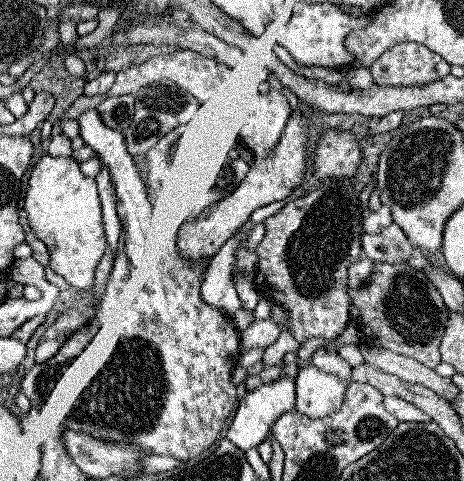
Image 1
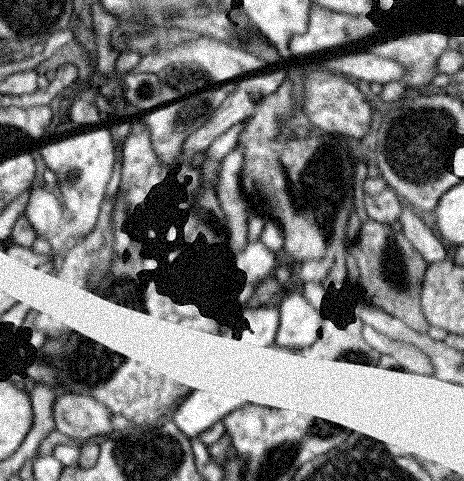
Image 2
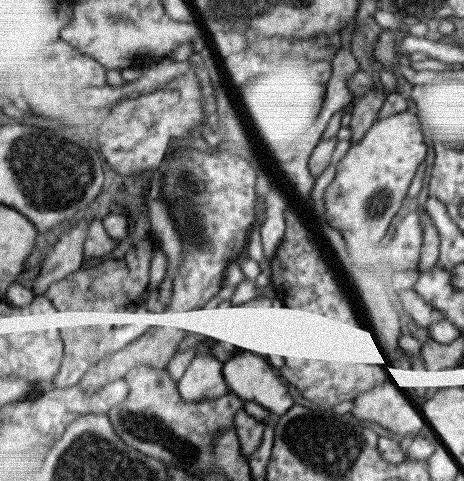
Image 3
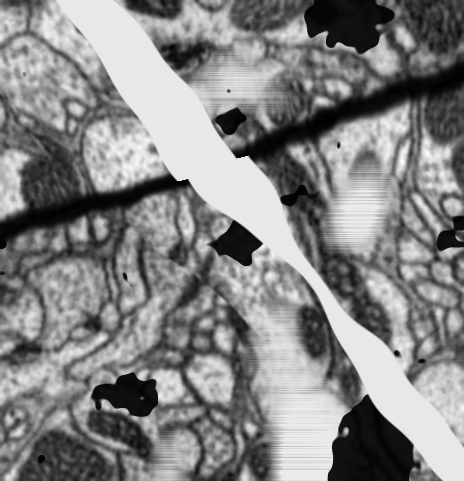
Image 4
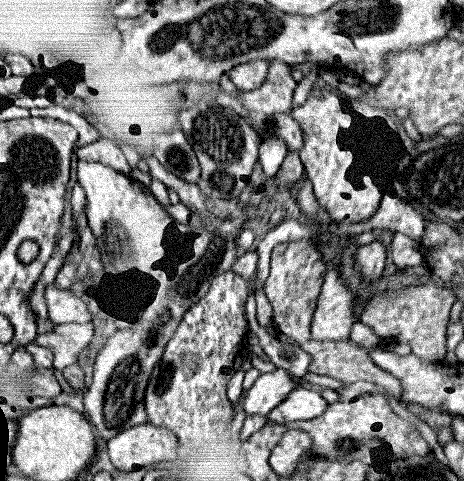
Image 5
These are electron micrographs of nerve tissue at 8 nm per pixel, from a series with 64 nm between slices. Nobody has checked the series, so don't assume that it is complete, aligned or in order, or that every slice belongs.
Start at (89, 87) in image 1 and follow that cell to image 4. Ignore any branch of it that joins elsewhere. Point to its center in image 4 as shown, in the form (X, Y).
(332, 87)

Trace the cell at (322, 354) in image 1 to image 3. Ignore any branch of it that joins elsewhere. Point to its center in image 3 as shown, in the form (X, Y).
(179, 365)

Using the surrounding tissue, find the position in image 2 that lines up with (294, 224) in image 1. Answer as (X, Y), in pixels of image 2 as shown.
(299, 160)

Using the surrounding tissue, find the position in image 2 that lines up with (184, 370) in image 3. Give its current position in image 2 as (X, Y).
(314, 313)

